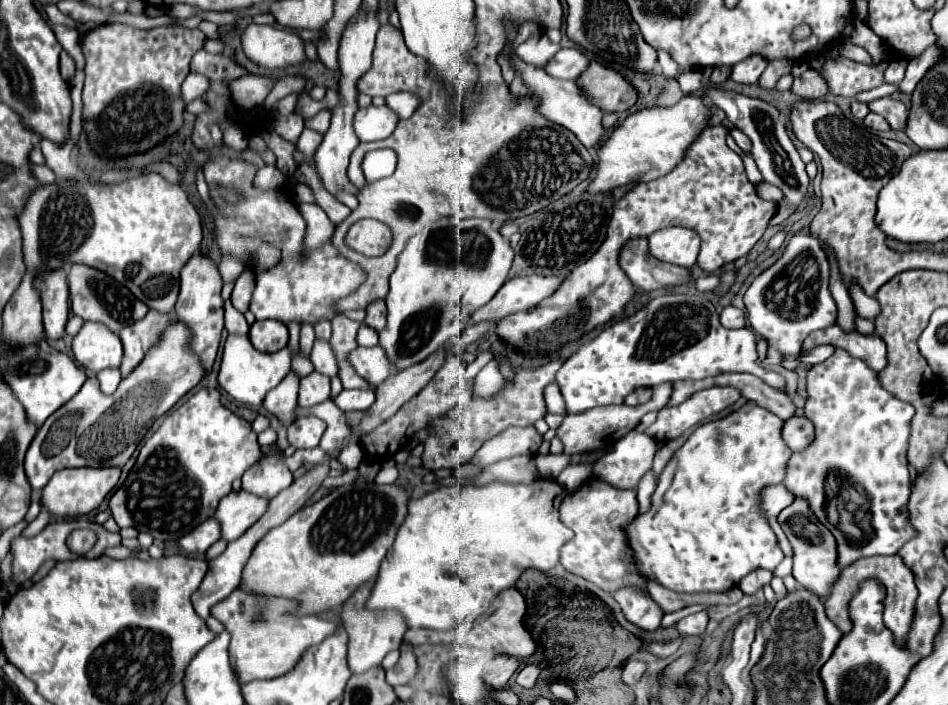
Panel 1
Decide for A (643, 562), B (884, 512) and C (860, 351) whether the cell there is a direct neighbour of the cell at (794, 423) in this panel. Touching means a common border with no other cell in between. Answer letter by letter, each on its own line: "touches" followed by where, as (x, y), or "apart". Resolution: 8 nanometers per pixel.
A: touches (784, 439)
B: touches (813, 431)
C: apart

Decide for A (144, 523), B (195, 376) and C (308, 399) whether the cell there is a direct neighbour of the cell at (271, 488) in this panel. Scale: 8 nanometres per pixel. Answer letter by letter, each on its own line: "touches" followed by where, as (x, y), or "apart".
A: touches (252, 464)
B: apart
C: apart

